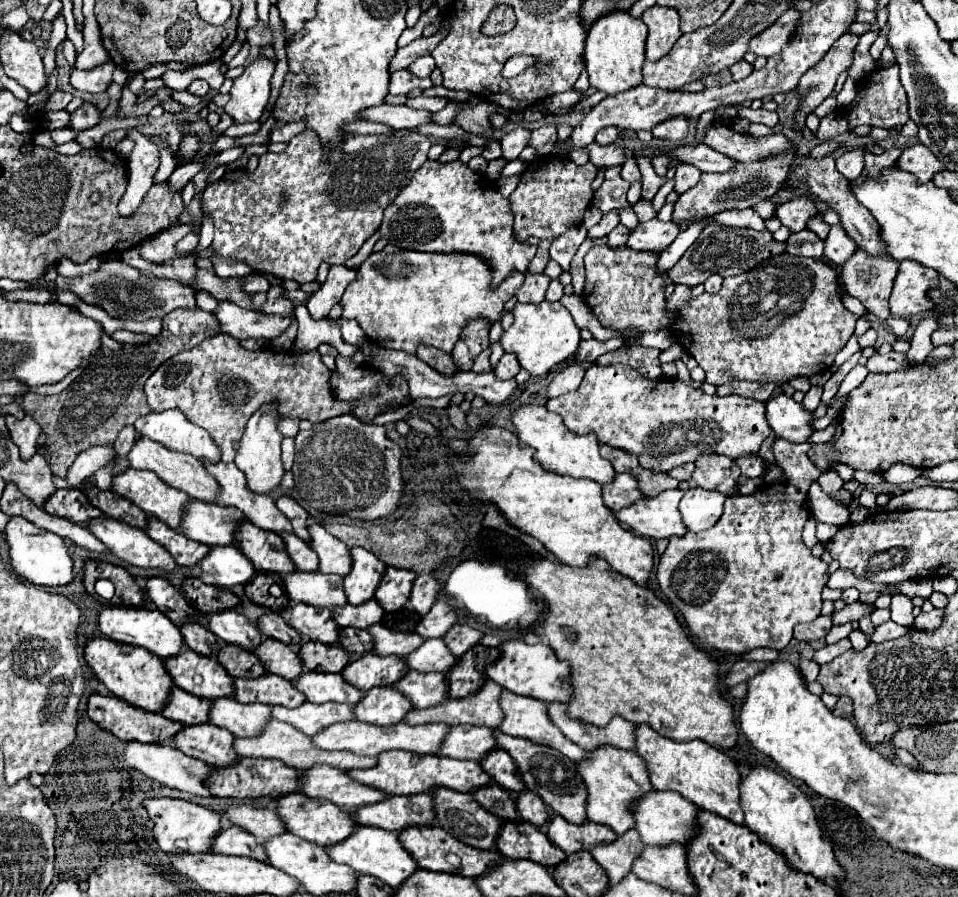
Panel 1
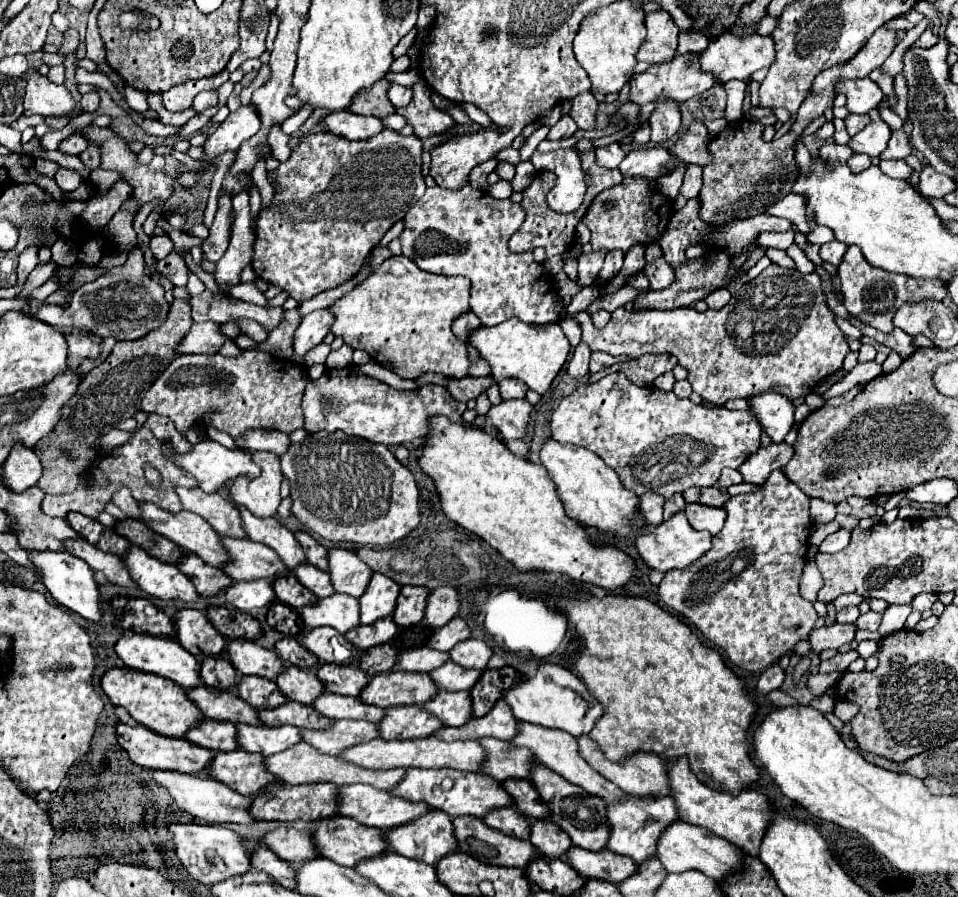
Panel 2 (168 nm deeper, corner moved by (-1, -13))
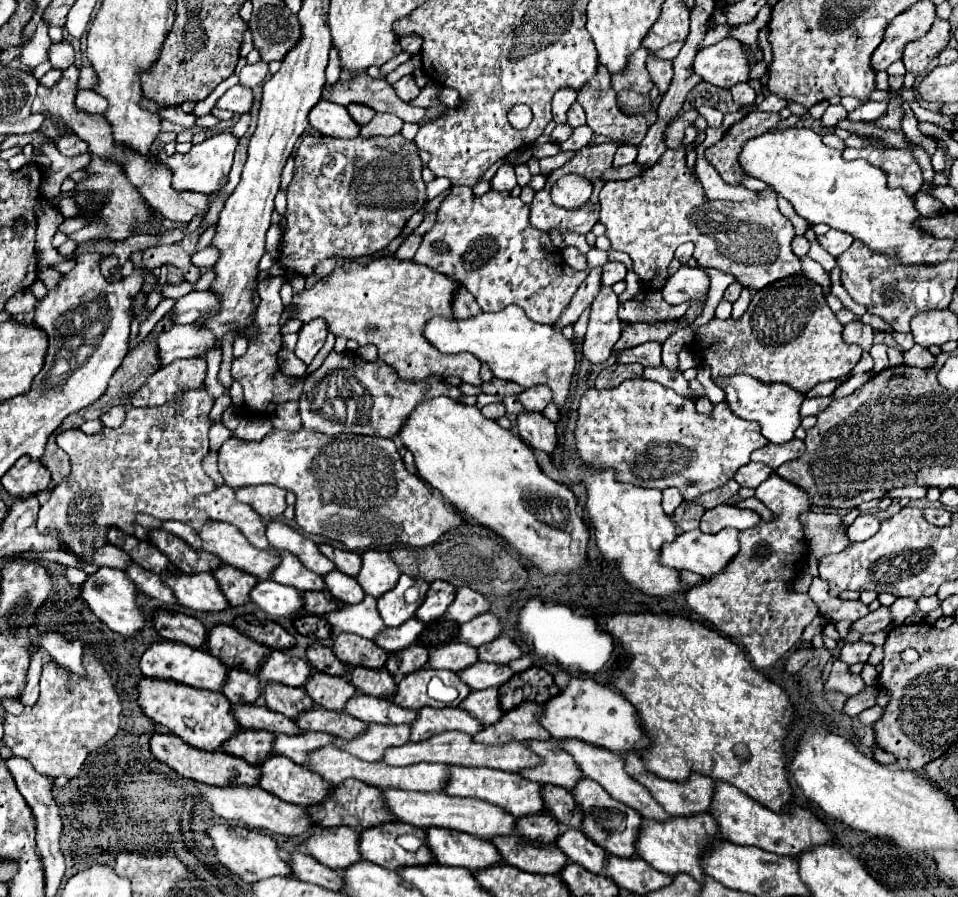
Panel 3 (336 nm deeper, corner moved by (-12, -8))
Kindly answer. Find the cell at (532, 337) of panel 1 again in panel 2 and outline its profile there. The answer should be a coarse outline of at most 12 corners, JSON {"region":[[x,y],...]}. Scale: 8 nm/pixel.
{"region":[[559,324],[471,330],[497,382],[545,394],[571,344]]}

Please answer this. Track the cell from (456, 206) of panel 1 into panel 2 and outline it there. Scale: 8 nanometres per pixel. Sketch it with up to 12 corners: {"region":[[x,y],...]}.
{"region":[[433,186],[403,256],[469,278],[485,326],[561,318],[549,272],[513,254],[519,204]]}

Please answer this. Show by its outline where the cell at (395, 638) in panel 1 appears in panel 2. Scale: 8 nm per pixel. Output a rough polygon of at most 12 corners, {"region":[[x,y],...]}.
{"region":[[429,646],[401,652],[395,668],[429,673],[449,660]]}

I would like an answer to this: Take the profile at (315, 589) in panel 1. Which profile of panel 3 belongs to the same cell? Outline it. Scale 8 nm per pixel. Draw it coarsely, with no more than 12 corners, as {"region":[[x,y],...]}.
{"region":[[376,599],[326,613],[332,631],[374,639],[384,629]]}

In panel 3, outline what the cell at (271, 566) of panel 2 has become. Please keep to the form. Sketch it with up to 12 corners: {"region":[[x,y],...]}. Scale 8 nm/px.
{"region":[[280,551],[270,579],[300,591],[322,591],[322,577]]}

